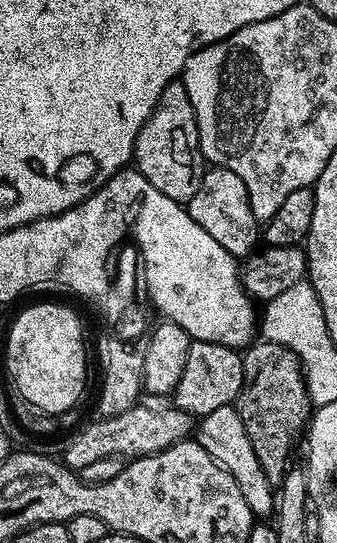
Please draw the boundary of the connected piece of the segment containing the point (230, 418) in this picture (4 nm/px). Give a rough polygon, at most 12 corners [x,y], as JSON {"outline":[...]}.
{"outline":[[234,405],[213,409],[195,442],[237,481],[252,516],[274,512],[265,477]]}

